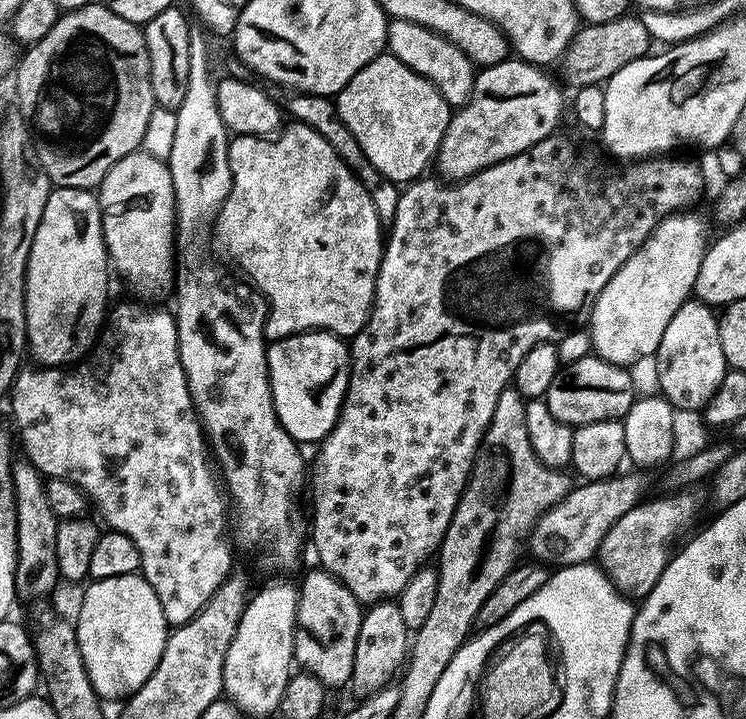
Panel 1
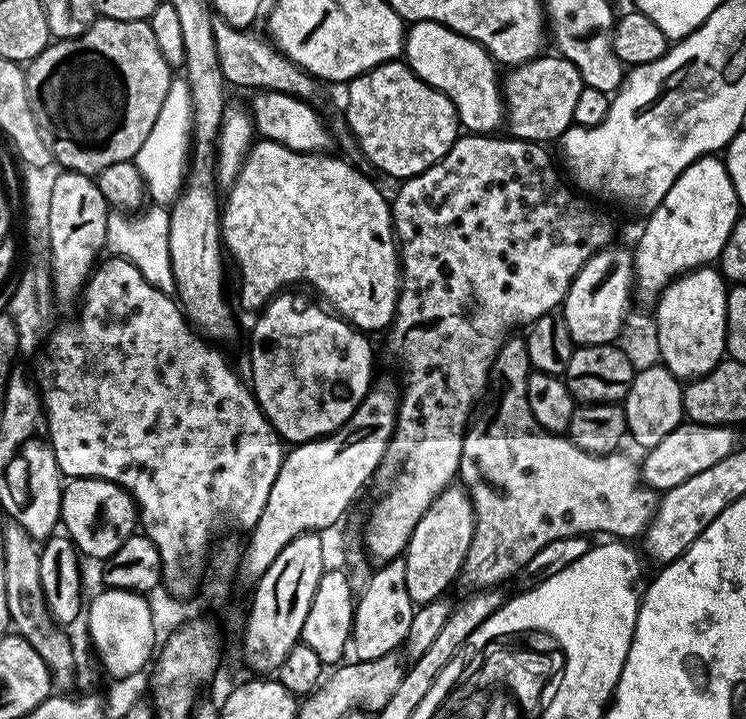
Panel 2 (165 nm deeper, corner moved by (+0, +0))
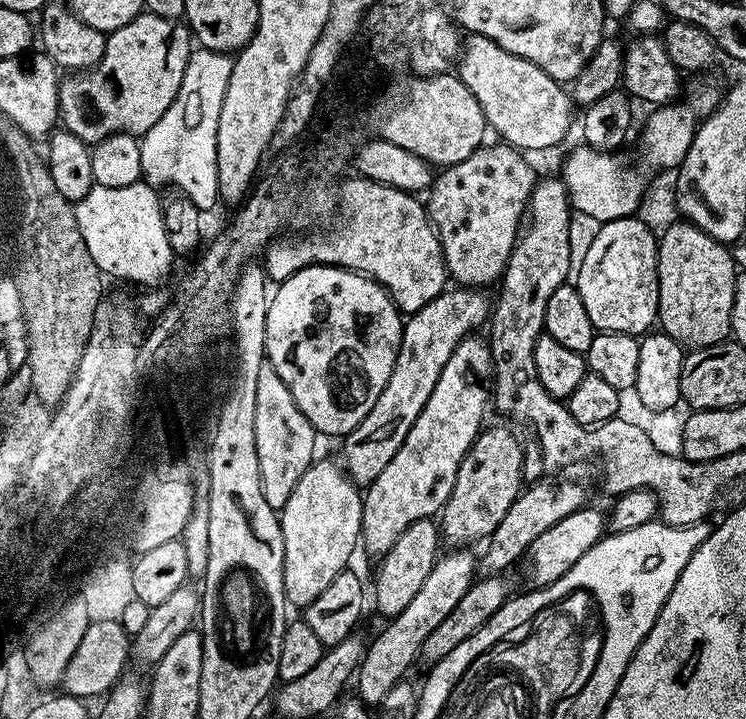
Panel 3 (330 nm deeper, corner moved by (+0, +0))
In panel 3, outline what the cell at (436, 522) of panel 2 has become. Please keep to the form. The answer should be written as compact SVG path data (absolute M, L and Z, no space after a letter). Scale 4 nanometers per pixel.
M506 426L483 429L463 456L450 498L440 511L438 530L443 543L445 540L449 547L464 548L491 536L519 496L522 478L523 447L516 434Z

